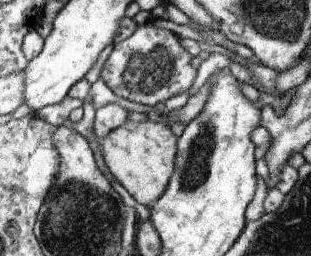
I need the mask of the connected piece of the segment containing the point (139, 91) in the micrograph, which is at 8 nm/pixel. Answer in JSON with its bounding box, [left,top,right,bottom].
[100,21,197,107]

